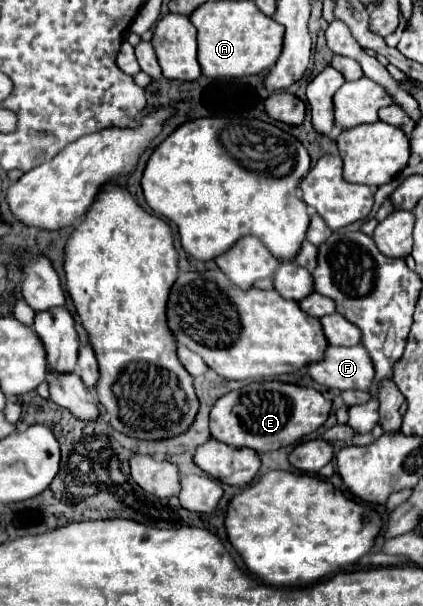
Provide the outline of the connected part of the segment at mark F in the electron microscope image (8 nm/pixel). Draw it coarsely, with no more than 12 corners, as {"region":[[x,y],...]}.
{"region":[[328,347],[308,365],[330,389],[370,391],[376,369],[364,347]]}

